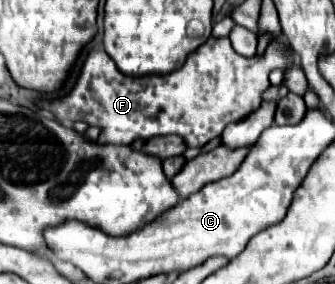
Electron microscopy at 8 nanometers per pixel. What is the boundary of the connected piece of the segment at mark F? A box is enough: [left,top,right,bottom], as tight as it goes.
[40,38,296,146]

